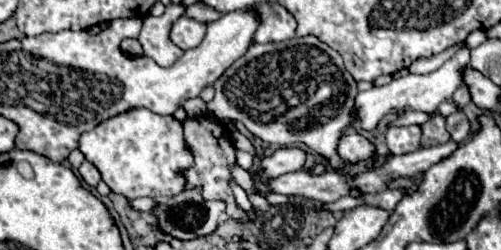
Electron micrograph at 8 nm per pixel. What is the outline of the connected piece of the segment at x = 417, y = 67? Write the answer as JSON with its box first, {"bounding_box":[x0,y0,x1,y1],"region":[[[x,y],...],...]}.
{"bounding_box":[408,43,464,75],"region":[[[458,43],[446,49],[446,51],[433,55],[432,57],[420,58],[418,61],[414,61],[414,63],[408,67],[408,70],[418,75],[431,73],[442,66],[448,59],[452,58],[463,46],[464,43]]]}

